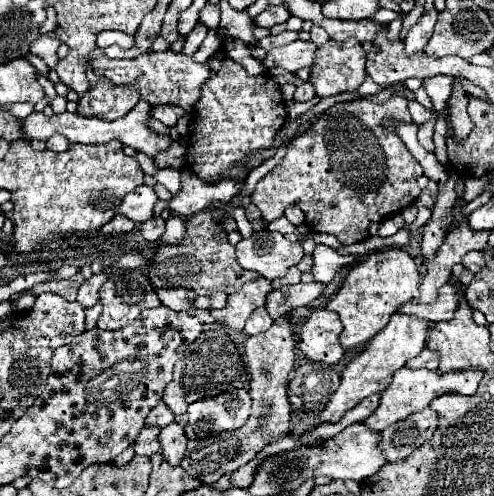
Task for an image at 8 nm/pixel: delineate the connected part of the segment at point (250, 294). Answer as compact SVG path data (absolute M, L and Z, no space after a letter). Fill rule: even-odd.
M257 277L251 283L245 283L237 293L229 295L227 305L221 311L213 311L217 319L221 319L233 331L241 331L245 327L247 317L255 311L255 307L263 307L267 295L273 291L271 281L265 277Z

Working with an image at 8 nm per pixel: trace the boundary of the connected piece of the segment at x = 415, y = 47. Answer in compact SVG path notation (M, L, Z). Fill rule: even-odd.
M431 9L431 11L421 15L421 19L409 29L409 33L405 37L407 53L415 53L415 51L419 51L419 49L423 49L427 45L431 33L433 33L435 21L437 21L437 9Z

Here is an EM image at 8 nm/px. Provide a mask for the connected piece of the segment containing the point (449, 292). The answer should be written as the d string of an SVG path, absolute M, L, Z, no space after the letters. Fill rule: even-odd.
M445 283L439 289L439 295L437 295L437 299L433 303L427 303L427 305L407 303L407 305L401 305L397 311L399 313L407 313L407 315L415 315L419 319L433 321L433 323L449 321L449 319L453 319L455 309L457 309L457 295L459 295L457 293L457 285Z

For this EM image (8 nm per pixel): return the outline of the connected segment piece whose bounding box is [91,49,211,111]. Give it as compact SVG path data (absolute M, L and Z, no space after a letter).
M171 49L165 53L143 53L135 59L109 59L105 55L91 61L95 75L107 77L115 85L133 85L139 89L141 99L149 101L151 105L167 103L183 107L185 111L193 111L199 101L199 89L209 79L211 69L207 63L195 63L191 57L183 53L173 53Z

